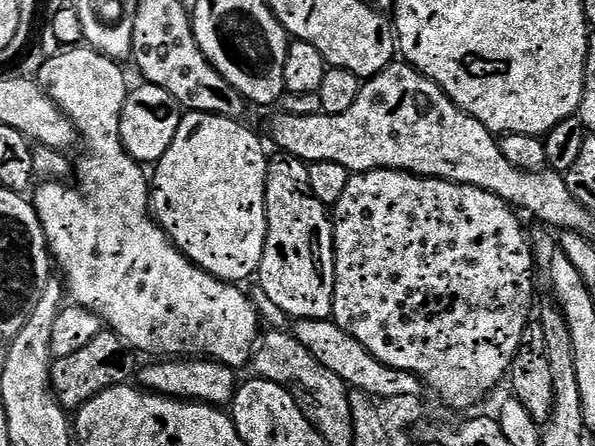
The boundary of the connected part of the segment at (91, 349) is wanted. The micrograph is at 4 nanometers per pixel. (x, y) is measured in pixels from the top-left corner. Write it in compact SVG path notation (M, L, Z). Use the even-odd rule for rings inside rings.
M102 330L94 338L94 342L82 346L78 354L66 354L66 358L61 360L53 359L52 391L56 393L57 402L65 410L75 410L107 388L129 383L137 375L141 364L141 357L122 337L114 331Z

